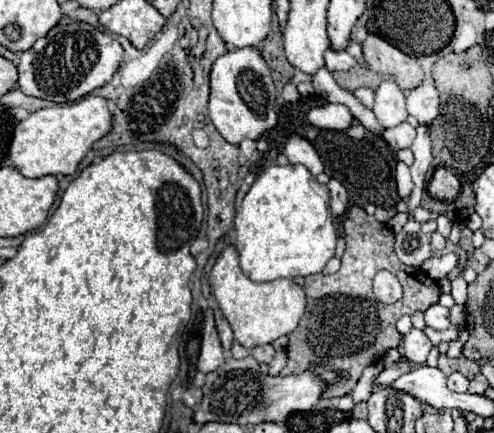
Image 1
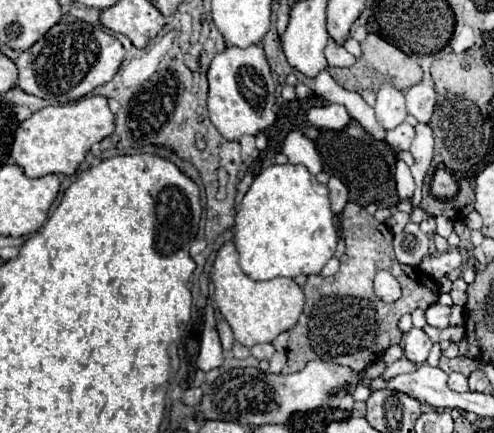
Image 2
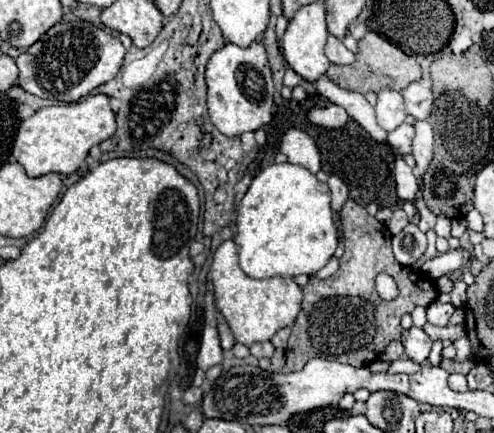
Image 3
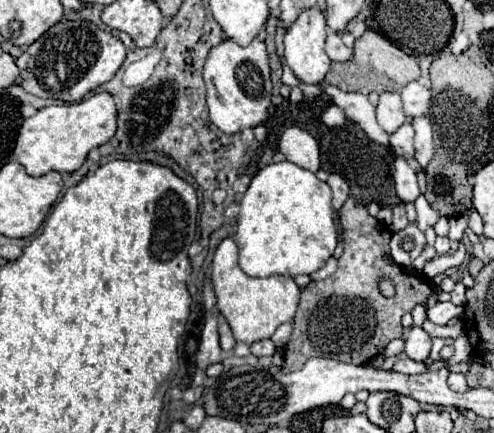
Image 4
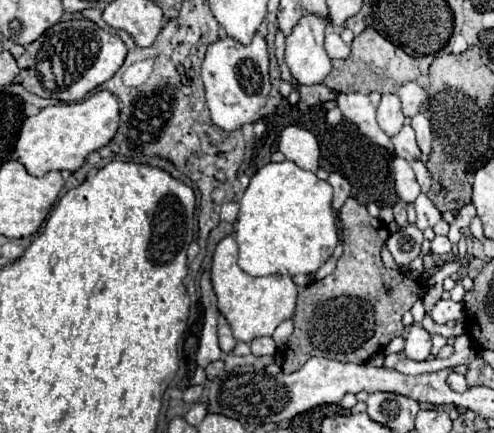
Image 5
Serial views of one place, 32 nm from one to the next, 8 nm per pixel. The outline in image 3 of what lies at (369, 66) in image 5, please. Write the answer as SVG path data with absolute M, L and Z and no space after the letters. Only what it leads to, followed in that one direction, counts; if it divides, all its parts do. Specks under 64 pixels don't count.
M366 32L362 40L358 40L358 54L356 60L348 66L338 66L332 64L328 74L326 74L334 84L342 86L344 90L352 90L352 92L380 92L382 88L396 88L402 90L406 88L410 82L420 80L420 64L416 62L414 56L404 54L400 48L396 48L394 44L390 44L388 40L384 40L382 36L378 36L376 32Z

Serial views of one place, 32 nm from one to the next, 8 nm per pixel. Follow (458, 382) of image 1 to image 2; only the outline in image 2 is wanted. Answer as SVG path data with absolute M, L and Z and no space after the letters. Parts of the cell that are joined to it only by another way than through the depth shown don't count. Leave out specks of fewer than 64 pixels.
M452 372L450 378L448 378L448 386L450 386L450 390L454 390L454 392L466 392L466 390L468 390L468 380L466 380L464 374Z

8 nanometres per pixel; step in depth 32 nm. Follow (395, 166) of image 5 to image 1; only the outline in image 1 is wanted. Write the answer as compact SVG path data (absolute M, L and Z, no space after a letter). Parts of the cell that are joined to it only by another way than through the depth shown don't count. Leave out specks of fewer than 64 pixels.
M398 164L398 168L396 168L396 184L398 184L398 196L408 198L412 188L414 188L414 182L410 178L410 168L406 164Z

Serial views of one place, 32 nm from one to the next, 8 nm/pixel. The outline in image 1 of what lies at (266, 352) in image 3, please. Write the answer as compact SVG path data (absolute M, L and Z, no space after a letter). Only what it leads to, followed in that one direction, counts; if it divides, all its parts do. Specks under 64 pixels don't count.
M272 344L254 346L254 348L250 350L250 354L252 354L258 362L266 362L266 364L270 364L270 360L272 360L272 356L274 356L274 348L272 348Z

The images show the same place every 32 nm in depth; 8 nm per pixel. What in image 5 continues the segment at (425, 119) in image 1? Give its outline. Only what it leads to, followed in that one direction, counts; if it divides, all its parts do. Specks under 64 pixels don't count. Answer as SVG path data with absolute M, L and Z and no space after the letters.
M418 82L402 84L396 94L398 94L400 102L402 102L404 116L410 116L410 118L422 108L422 102L426 100L426 92L422 90L422 86Z

